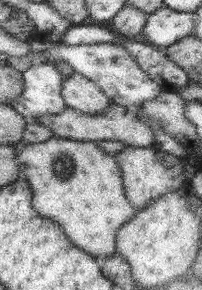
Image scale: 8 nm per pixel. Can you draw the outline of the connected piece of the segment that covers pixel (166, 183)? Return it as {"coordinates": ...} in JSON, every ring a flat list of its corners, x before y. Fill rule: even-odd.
{"coordinates":[[155,145,144,148,125,146,116,154,116,158,117,166,121,171,124,195,135,211,144,209,152,199,180,188,185,179,182,168,184,161,156,148]]}

